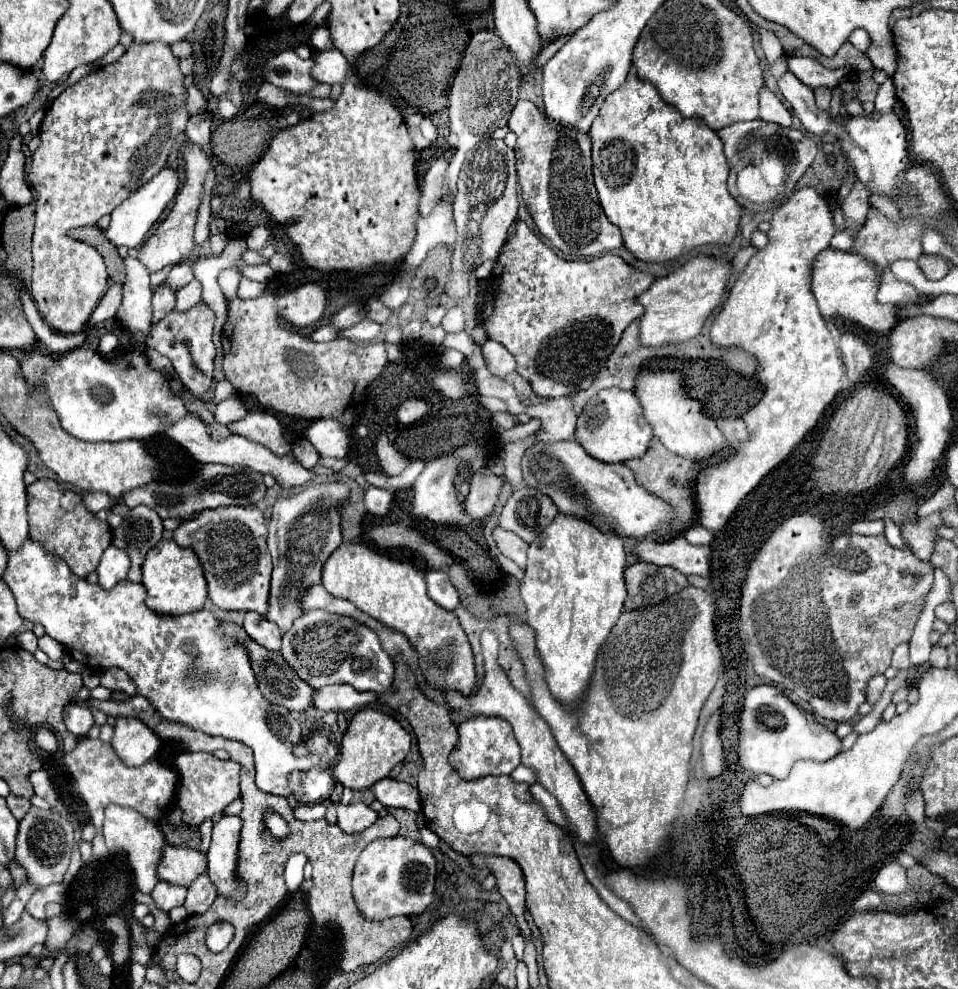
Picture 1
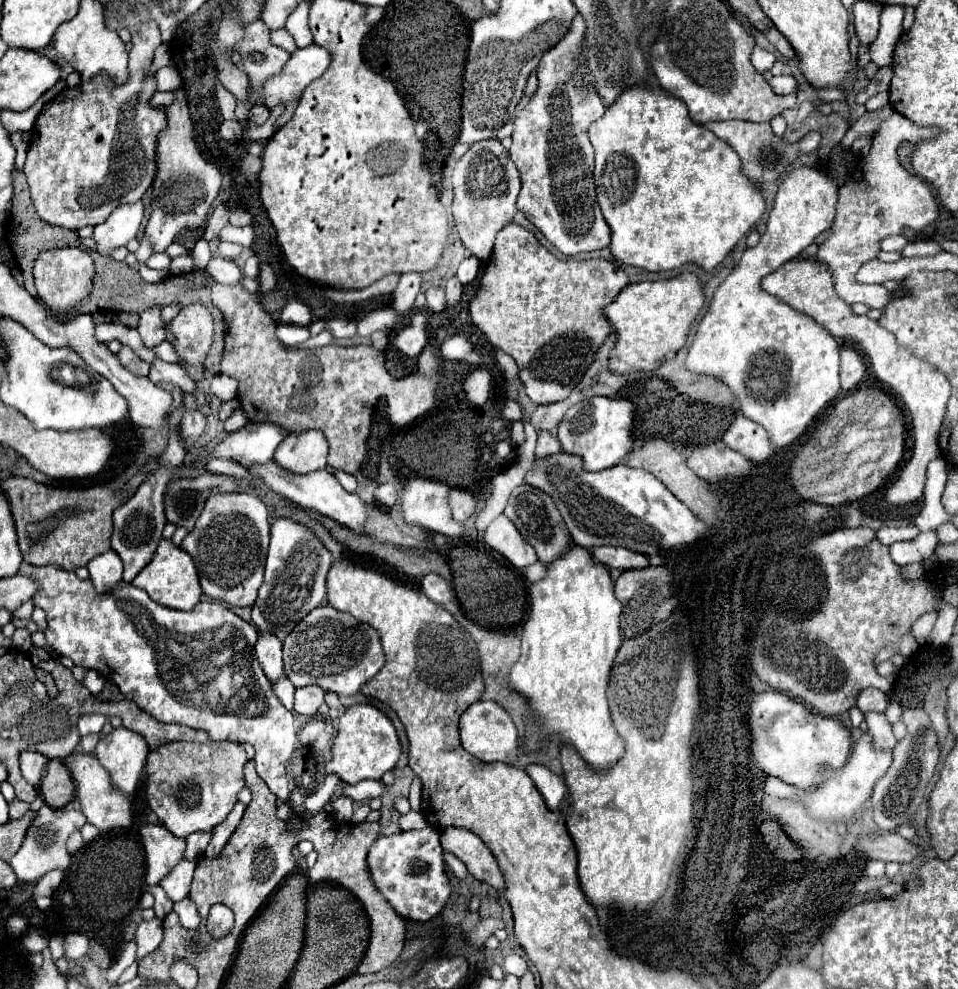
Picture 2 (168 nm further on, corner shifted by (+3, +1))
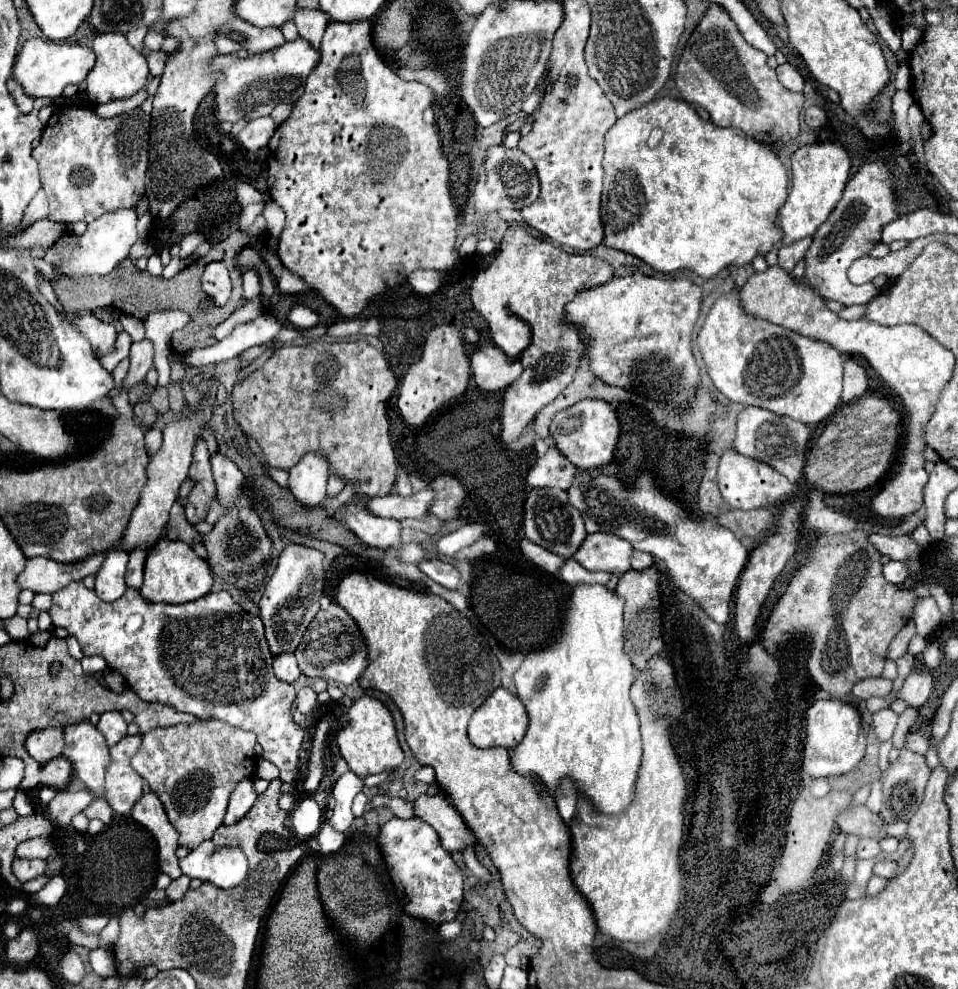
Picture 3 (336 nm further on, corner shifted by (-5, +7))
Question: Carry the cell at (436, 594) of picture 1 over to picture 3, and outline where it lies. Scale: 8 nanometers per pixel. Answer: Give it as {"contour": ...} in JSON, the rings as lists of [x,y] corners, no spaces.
{"contour":[[[440,559],[422,561],[422,563],[418,563],[418,569],[422,573],[426,573],[432,581],[436,581],[436,583],[448,587],[448,589],[456,589],[458,583],[460,583],[460,575],[458,575],[456,567],[446,563],[446,561],[440,561]]]}

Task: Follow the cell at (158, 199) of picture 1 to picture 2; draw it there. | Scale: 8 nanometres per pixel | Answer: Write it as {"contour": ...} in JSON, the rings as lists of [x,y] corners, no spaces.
{"contour":[[[142,201],[126,203],[126,205],[116,207],[114,213],[112,213],[104,223],[100,223],[100,225],[94,227],[92,239],[96,239],[96,243],[98,243],[98,253],[108,255],[112,249],[126,245],[130,239],[136,239],[138,229],[140,229],[140,219],[142,219],[142,217],[144,217],[144,203],[142,203]]]}

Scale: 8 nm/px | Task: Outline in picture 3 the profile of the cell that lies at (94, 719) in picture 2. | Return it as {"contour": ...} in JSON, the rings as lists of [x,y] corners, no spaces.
{"contour":[[[108,711],[108,713],[102,713],[100,715],[100,721],[98,721],[98,725],[96,725],[100,731],[102,731],[102,735],[106,737],[106,743],[112,747],[112,745],[116,745],[122,737],[126,737],[128,735],[128,725],[126,725],[126,721],[122,719],[122,715],[118,713],[118,711]]]}

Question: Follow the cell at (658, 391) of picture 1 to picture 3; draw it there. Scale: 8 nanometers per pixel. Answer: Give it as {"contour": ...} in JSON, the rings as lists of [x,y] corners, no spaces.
{"contour":[[[730,449],[730,453],[722,455],[720,467],[718,467],[718,481],[720,481],[720,491],[722,491],[724,499],[732,507],[744,509],[744,511],[776,507],[776,505],[786,503],[794,495],[794,485],[784,475],[780,475],[776,469],[772,469],[770,465],[766,465],[762,461],[742,457],[734,449]]]}

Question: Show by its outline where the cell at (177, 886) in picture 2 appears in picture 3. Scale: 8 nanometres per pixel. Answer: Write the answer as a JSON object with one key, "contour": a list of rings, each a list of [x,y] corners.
{"contour":[[[204,841],[198,849],[180,859],[184,875],[210,881],[216,887],[232,889],[246,877],[248,861],[236,847],[216,847],[214,841]]]}

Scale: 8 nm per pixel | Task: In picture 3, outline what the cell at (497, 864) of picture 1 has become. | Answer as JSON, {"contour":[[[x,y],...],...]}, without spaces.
{"contour":[[[420,795],[414,801],[414,815],[438,833],[442,847],[450,853],[476,843],[474,833],[464,825],[460,813],[442,795]]]}

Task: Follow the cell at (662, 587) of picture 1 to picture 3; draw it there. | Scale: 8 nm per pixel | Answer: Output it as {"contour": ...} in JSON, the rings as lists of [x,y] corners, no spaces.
{"contour":[[[644,569],[644,571],[626,571],[624,575],[620,575],[618,585],[616,585],[616,595],[620,595],[626,605],[624,605],[624,641],[626,641],[626,655],[630,657],[630,661],[636,665],[636,669],[646,669],[648,667],[648,659],[652,659],[654,655],[658,655],[662,651],[662,627],[660,627],[660,595],[658,595],[658,571],[656,569]]]}

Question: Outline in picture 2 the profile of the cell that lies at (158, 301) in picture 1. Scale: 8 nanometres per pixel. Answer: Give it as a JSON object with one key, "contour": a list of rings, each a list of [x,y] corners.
{"contour":[[[160,305],[148,307],[144,313],[140,313],[140,323],[138,323],[138,333],[142,337],[142,343],[146,347],[154,347],[166,339],[166,331],[160,319]]]}

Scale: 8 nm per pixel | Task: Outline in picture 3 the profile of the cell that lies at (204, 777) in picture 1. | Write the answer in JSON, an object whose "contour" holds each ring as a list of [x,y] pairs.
{"contour":[[[196,719],[194,723],[178,723],[172,727],[154,727],[146,735],[142,735],[142,745],[138,753],[132,757],[132,767],[148,781],[150,789],[162,801],[168,821],[180,833],[178,845],[196,849],[202,841],[212,839],[214,831],[222,825],[230,789],[242,779],[254,773],[256,755],[254,755],[256,735],[252,731],[244,731],[234,725],[226,725],[224,721],[214,719]]]}

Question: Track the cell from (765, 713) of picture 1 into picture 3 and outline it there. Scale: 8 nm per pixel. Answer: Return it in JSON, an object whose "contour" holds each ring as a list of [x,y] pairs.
{"contour":[[[840,699],[814,700],[807,710],[806,716],[806,745],[802,771],[812,777],[832,777],[852,771],[866,751],[866,735],[862,729],[860,711]]]}

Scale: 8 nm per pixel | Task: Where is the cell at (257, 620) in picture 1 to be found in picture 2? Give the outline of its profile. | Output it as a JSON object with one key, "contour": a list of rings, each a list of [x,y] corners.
{"contour":[[[258,633],[258,641],[254,645],[258,661],[270,681],[284,675],[282,669],[282,641],[274,633]]]}

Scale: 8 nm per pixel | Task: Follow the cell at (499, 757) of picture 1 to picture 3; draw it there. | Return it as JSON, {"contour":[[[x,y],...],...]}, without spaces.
{"contour":[[[498,687],[472,715],[470,725],[468,725],[468,735],[470,741],[476,747],[506,747],[506,749],[514,749],[514,745],[518,745],[518,741],[522,741],[524,731],[528,725],[528,717],[526,717],[526,709],[522,705],[522,701],[518,699],[518,695],[510,693],[504,687]]]}

